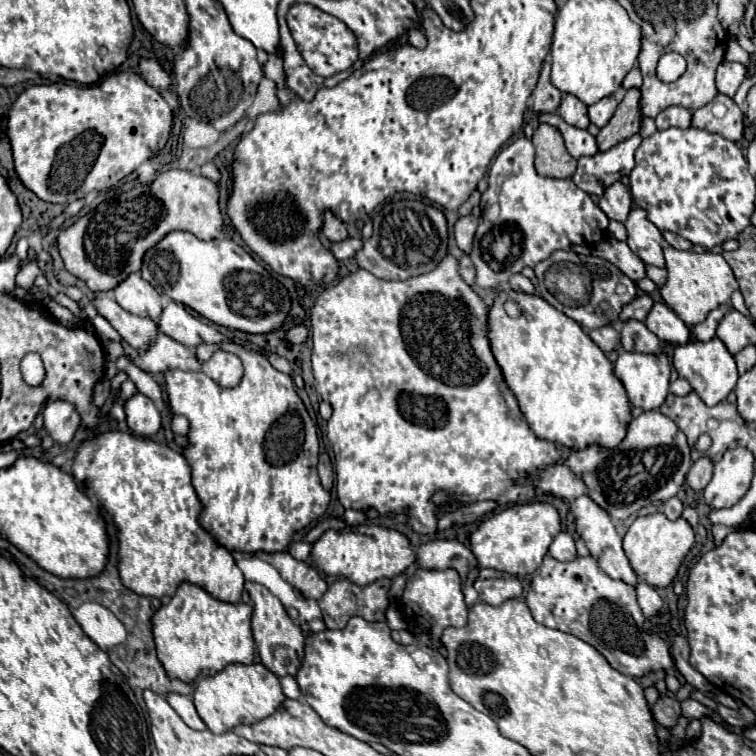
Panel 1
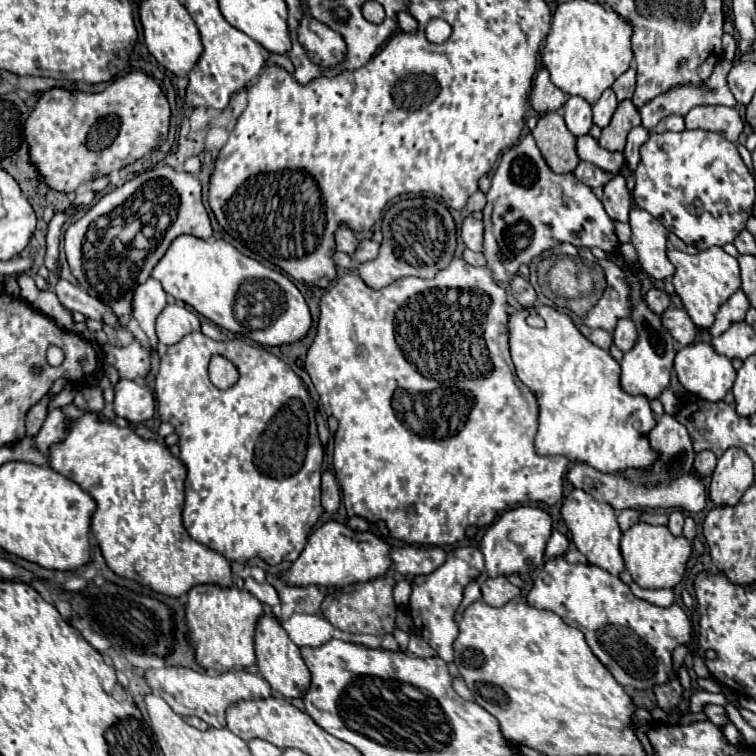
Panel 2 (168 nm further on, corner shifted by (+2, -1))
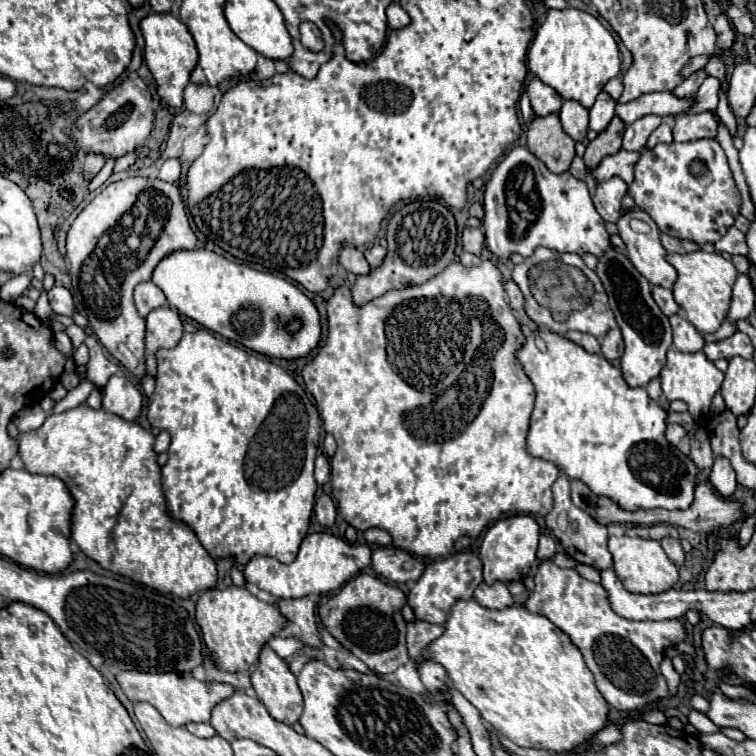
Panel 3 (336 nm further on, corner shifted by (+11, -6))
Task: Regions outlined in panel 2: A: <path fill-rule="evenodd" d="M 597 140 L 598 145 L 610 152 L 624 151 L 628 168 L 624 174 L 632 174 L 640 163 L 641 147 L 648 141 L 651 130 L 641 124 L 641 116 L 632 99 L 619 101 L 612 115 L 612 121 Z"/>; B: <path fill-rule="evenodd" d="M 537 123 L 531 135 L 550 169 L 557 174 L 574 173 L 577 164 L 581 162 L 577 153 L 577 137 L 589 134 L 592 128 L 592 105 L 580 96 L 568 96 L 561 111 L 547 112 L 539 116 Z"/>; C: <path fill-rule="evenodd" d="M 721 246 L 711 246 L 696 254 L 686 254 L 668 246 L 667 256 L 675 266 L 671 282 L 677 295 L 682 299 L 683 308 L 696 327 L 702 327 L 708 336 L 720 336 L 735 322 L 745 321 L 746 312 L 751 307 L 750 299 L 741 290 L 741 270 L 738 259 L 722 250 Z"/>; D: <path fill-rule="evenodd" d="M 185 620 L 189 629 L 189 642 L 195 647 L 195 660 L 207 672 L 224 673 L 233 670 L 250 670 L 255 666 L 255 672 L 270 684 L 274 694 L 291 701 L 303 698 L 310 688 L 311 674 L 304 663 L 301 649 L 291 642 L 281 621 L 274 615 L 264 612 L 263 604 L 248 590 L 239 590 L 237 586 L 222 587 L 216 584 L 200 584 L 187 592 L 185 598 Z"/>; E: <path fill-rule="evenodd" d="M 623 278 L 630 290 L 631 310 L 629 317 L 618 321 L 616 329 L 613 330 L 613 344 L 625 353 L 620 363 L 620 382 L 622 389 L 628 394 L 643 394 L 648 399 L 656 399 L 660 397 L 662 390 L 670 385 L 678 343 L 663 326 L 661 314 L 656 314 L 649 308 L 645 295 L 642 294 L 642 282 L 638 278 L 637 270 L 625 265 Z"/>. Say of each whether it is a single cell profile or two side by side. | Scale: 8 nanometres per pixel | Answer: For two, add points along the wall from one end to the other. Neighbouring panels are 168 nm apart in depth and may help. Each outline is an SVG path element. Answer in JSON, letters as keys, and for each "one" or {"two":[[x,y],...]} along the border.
{"A":{"two":[[640,124],[636,125],[627,134],[624,150]]},"B":{"two":[[561,111],[560,113],[565,125],[577,136]]},"C":{"two":[[740,289],[717,310],[713,324],[707,331]]},"D":{"two":[[264,612],[258,619],[254,631],[255,666]]},"E":{"two":[[628,317],[634,324],[637,338],[625,353]]}}

